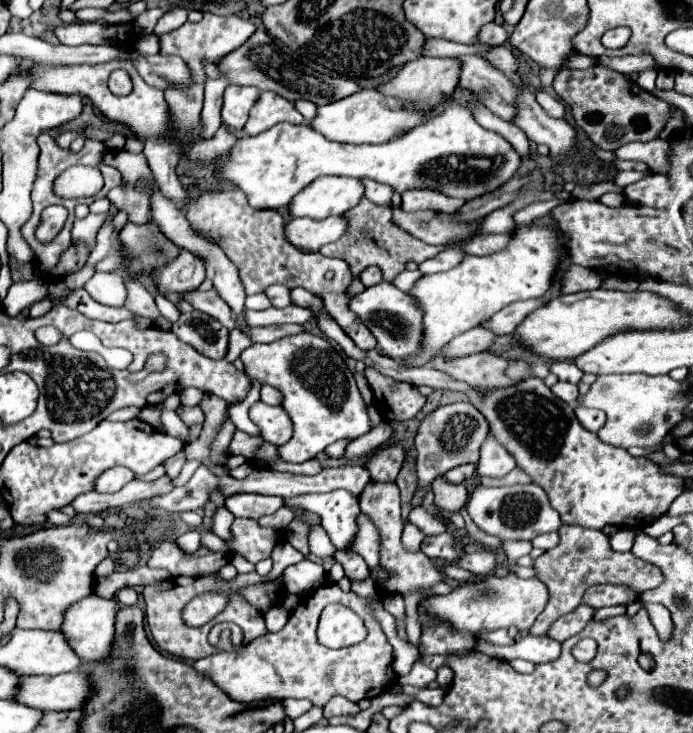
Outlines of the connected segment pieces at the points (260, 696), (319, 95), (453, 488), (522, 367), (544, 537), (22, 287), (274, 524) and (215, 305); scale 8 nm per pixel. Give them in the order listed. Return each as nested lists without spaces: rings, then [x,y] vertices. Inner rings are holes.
[[[328,584],[318,588],[312,598],[302,600],[302,604],[292,612],[288,624],[276,632],[256,638],[248,644],[236,642],[234,652],[218,652],[214,656],[202,658],[194,664],[200,674],[208,674],[232,700],[252,702],[252,700],[284,700],[284,698],[308,698],[314,706],[324,706],[332,696],[344,696],[358,702],[366,696],[380,696],[386,690],[386,668],[392,662],[392,648],[378,624],[370,614],[368,600],[356,596],[352,590],[342,592],[338,584]],[[342,602],[344,606],[360,606],[356,612],[366,628],[368,638],[360,644],[330,650],[316,640],[316,624],[320,612],[326,604]]]
[[[256,30],[244,46],[236,48],[236,52],[230,52],[228,56],[222,56],[218,62],[218,70],[220,70],[220,78],[216,80],[208,80],[206,82],[206,96],[204,96],[204,110],[202,110],[202,136],[210,138],[212,132],[218,130],[220,120],[220,108],[222,108],[222,94],[224,88],[228,88],[230,84],[240,84],[240,86],[258,86],[260,90],[270,90],[276,92],[278,96],[286,98],[286,100],[298,100],[298,98],[306,98],[318,106],[346,98],[354,92],[358,92],[358,86],[346,78],[346,76],[324,76],[316,70],[312,70],[310,66],[298,62],[296,58],[292,58],[290,54],[282,52],[274,40],[264,32],[264,30]]]
[[[438,476],[432,482],[432,492],[438,500],[438,508],[442,512],[458,512],[460,508],[466,506],[468,492],[464,484],[450,484],[444,480],[444,476]]]
[[[436,352],[436,358],[432,358],[432,368],[446,372],[458,382],[466,382],[480,394],[508,388],[530,376],[528,362],[506,360],[490,352],[476,352],[472,356],[460,356],[456,360],[444,360],[444,356]]]
[[[550,532],[550,534],[540,534],[540,536],[536,536],[534,540],[532,540],[532,544],[534,544],[534,548],[540,548],[540,550],[550,550],[550,548],[554,548],[556,544],[558,544],[558,532]]]
[[[34,278],[30,282],[14,282],[4,298],[4,310],[8,316],[18,316],[28,304],[46,296],[46,278]]]
[[[280,508],[276,514],[272,516],[264,516],[258,520],[260,526],[266,526],[266,528],[280,528],[280,530],[286,530],[286,526],[292,522],[294,514],[288,510],[288,508]]]
[[[208,290],[208,292],[190,292],[190,294],[184,294],[184,298],[196,308],[196,310],[202,310],[204,314],[210,314],[212,318],[220,320],[220,324],[228,326],[230,330],[236,326],[234,320],[232,320],[232,310],[228,308],[228,304],[218,296],[216,290]]]

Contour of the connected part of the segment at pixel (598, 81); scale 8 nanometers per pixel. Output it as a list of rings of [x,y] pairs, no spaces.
[[[594,66],[588,70],[560,70],[554,80],[554,90],[566,104],[570,104],[576,124],[602,150],[616,150],[628,142],[650,142],[670,118],[668,104],[664,100],[606,66]]]

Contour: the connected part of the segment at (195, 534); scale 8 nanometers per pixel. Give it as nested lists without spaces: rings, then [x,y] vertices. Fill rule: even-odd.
[[[190,530],[186,534],[182,534],[176,544],[186,552],[186,554],[194,554],[198,548],[200,548],[200,538],[202,538],[202,532],[200,530]]]

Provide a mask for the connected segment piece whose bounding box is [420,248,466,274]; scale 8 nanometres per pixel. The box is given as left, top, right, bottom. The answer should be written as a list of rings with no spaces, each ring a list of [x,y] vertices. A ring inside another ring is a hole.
[[[460,248],[444,250],[444,252],[440,252],[436,258],[424,260],[424,262],[420,264],[420,272],[424,272],[424,274],[436,274],[436,272],[450,270],[450,268],[454,268],[456,264],[460,264],[460,260],[462,260],[464,256],[466,256],[466,254],[460,252]]]

